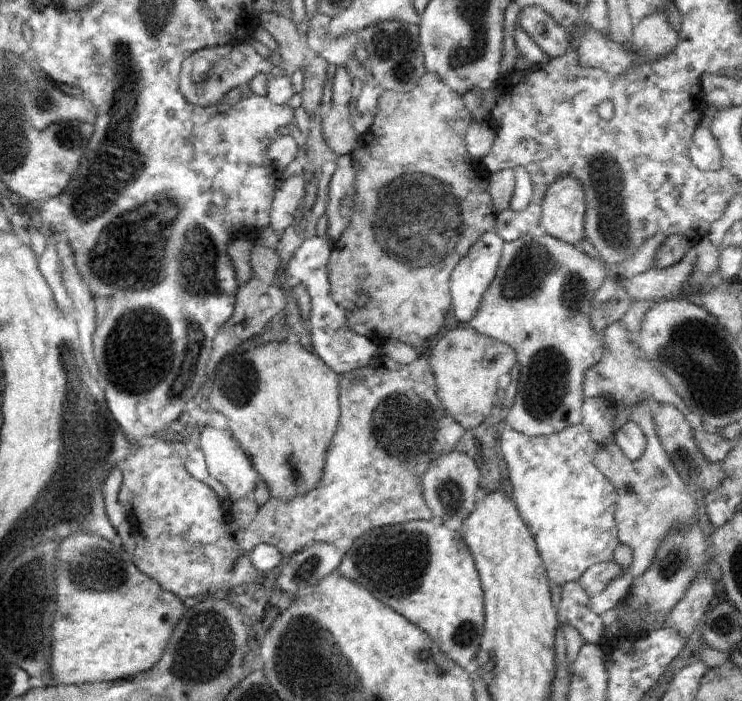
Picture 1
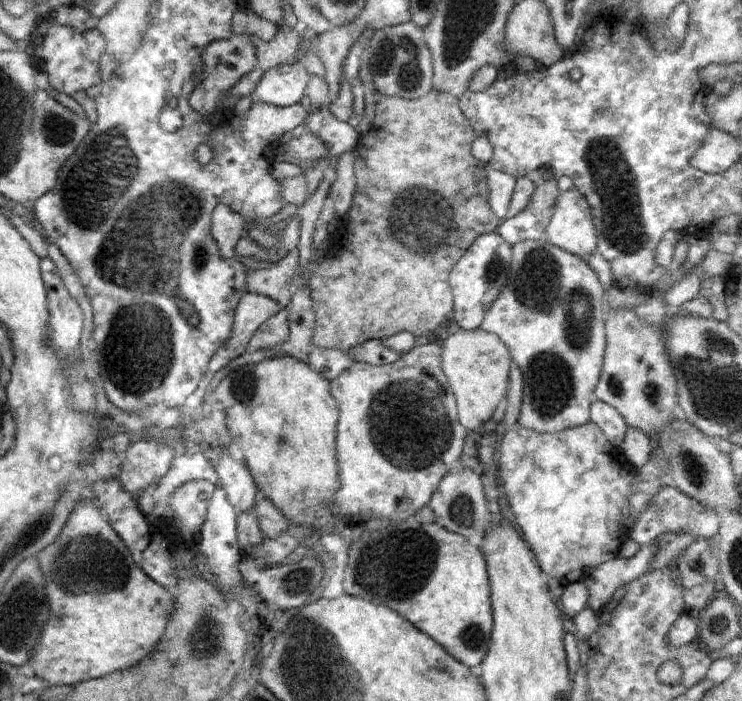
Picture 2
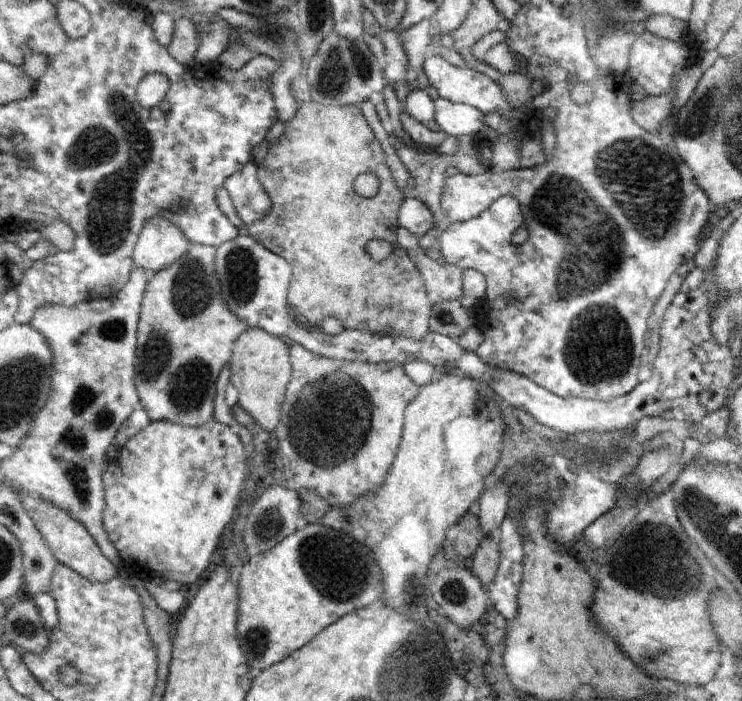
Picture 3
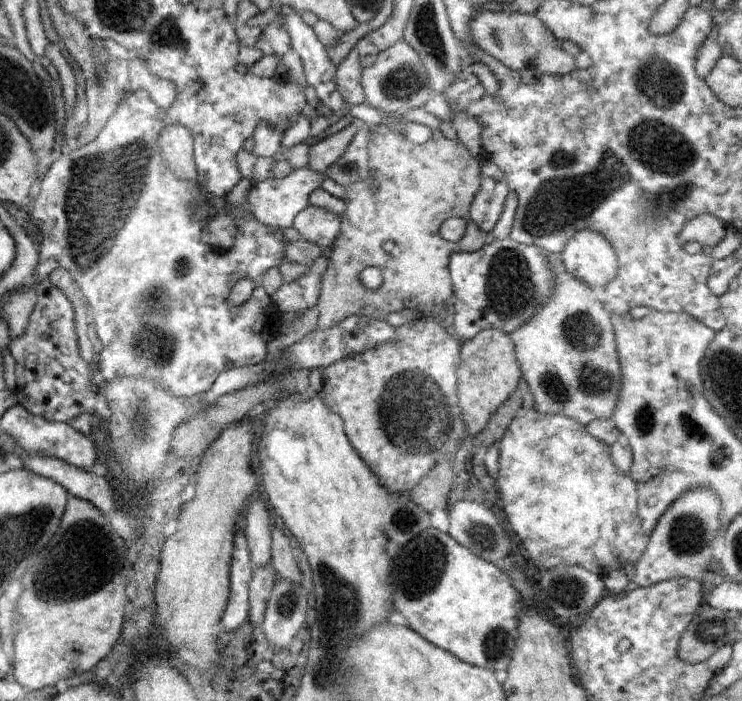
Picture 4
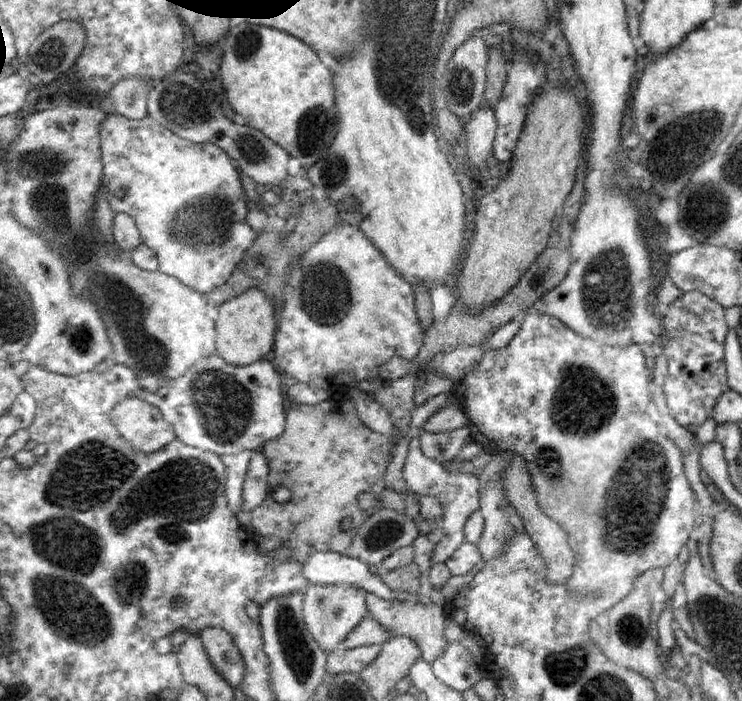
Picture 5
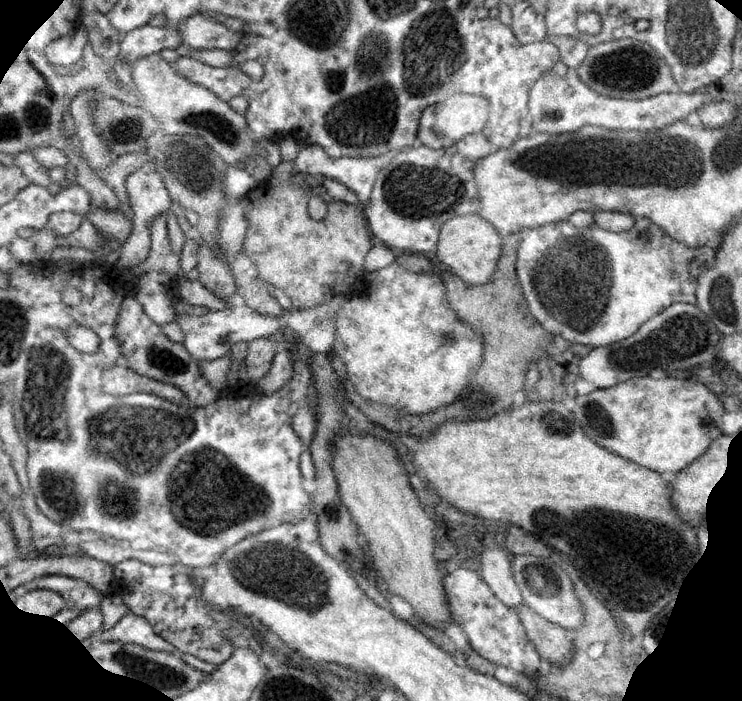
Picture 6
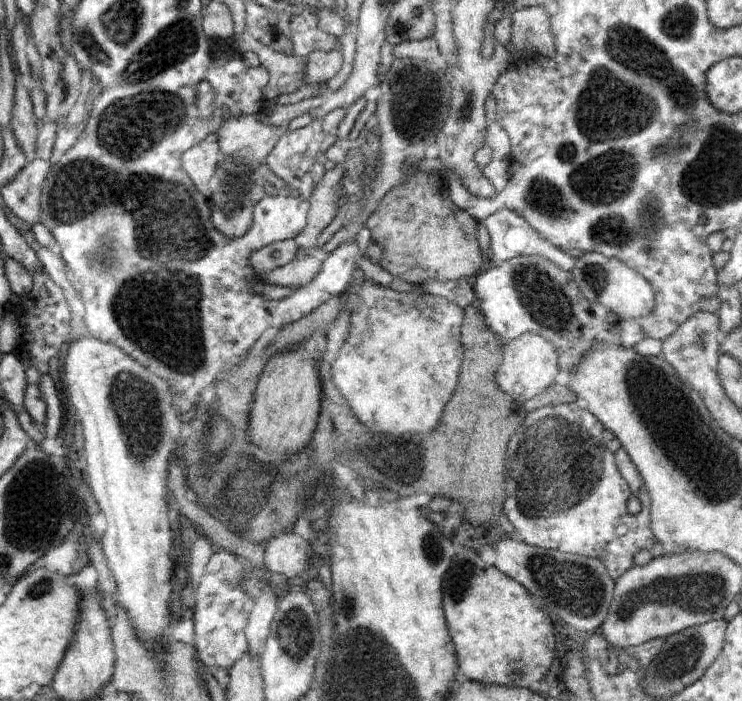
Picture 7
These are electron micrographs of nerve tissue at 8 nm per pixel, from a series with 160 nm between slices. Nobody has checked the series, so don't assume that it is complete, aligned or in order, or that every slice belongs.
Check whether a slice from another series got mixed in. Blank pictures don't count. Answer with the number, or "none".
none

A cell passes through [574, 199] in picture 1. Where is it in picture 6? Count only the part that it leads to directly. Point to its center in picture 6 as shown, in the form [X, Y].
[446, 124]

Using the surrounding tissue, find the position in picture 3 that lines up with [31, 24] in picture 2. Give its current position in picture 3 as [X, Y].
[710, 24]

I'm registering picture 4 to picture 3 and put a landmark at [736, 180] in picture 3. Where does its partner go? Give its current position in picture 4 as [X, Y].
[5, 180]

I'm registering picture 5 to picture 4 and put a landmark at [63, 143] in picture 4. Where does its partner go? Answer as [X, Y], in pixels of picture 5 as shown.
[671, 569]

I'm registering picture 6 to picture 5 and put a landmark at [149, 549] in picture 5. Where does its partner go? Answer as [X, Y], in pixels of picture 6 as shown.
[337, 54]

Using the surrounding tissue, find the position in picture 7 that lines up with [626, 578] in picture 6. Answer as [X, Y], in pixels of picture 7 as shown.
[344, 691]

